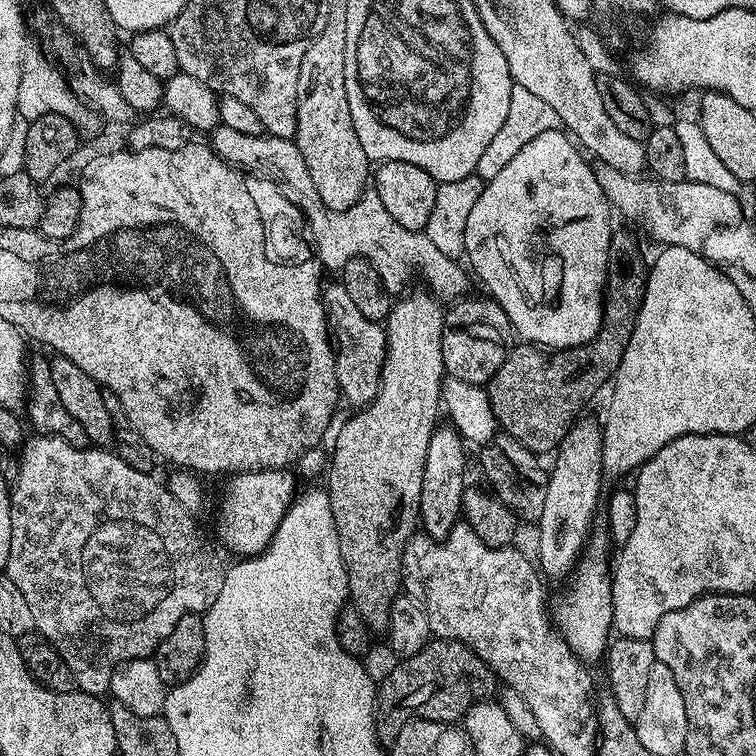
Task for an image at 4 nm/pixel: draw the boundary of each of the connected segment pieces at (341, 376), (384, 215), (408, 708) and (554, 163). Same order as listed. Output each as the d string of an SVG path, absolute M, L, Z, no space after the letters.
M339 282L325 283L322 299L330 340L336 354L336 384L340 388L341 397L356 404L352 406L369 404L380 385L380 365L384 363L384 355L388 349L385 325L370 318L362 318L358 306L350 302L350 294L346 294L343 284Z
M223 126L214 127L210 137L210 147L216 155L259 179L271 180L285 198L296 204L306 221L307 231L308 228L312 231L314 255L325 269L339 270L350 258L361 256L378 270L389 294L403 293L409 287L408 279L413 272L424 279L423 287L441 302L455 302L469 295L469 269L457 257L442 254L442 250L430 242L427 231L415 232L398 226L375 190L365 190L360 200L345 212L331 212L314 190L314 178L310 178L310 170L306 170L306 162L302 162L295 139L283 140L267 134L251 136Z
M435 638L428 641L428 644L418 654L405 656L388 672L388 677L384 681L379 681L378 695L376 697L376 736L380 743L391 746L396 740L398 730L406 726L406 722L413 718L428 718L433 715L432 707L435 706L440 712L448 712L447 719L452 722L463 721L470 706L474 706L480 700L487 700L493 695L492 680L494 673L491 668L478 658L478 654L472 648L467 648L462 642L457 640L437 640Z
M546 130L526 142L494 179L481 187L478 202L466 218L467 267L484 283L485 293L506 310L515 335L545 350L582 346L595 338L604 324L608 255L614 231L608 223L613 213L602 186L598 186L595 167L587 162L567 131Z

